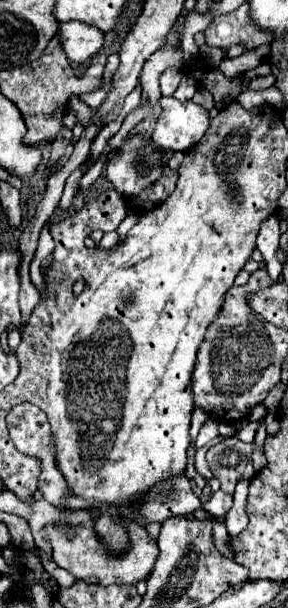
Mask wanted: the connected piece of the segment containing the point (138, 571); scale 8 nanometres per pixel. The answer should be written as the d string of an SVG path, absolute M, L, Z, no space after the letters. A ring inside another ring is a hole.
M84 523L80 525L76 537L70 541L66 533L54 529L54 525L46 525L46 531L50 535L52 543L52 559L66 571L70 571L76 579L82 579L86 583L98 583L98 585L136 585L144 577L150 575L150 569L154 569L154 561L158 557L158 545L148 535L146 527L132 523L130 525L130 553L126 557L110 557L106 549L102 549L102 541L94 537L94 525Z

